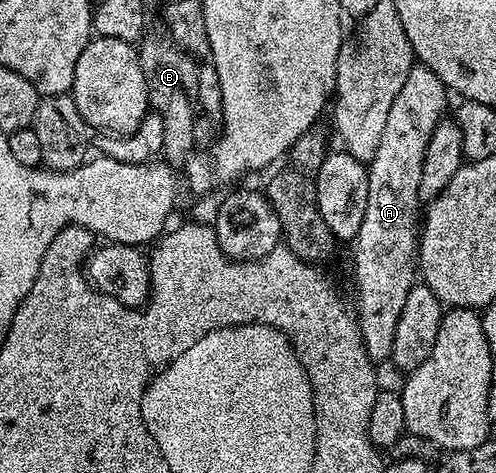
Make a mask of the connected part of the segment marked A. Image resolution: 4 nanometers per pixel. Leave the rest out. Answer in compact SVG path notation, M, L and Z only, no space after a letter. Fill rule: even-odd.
M420 62L414 63L413 69L407 74L407 82L403 82L395 102L391 102L387 123L379 138L379 150L375 150L375 158L367 164L367 210L363 214L363 226L359 226L359 234L351 241L351 248L353 272L357 275L357 304L361 307L355 312L355 324L365 352L374 362L390 359L391 346L395 342L395 325L399 322L399 313L403 311L403 302L407 302L409 289L415 283L415 255L419 250L419 174L423 174L423 154L427 150L427 142L431 142L435 126L439 126L446 115L448 95L450 93L445 83L430 68Z

